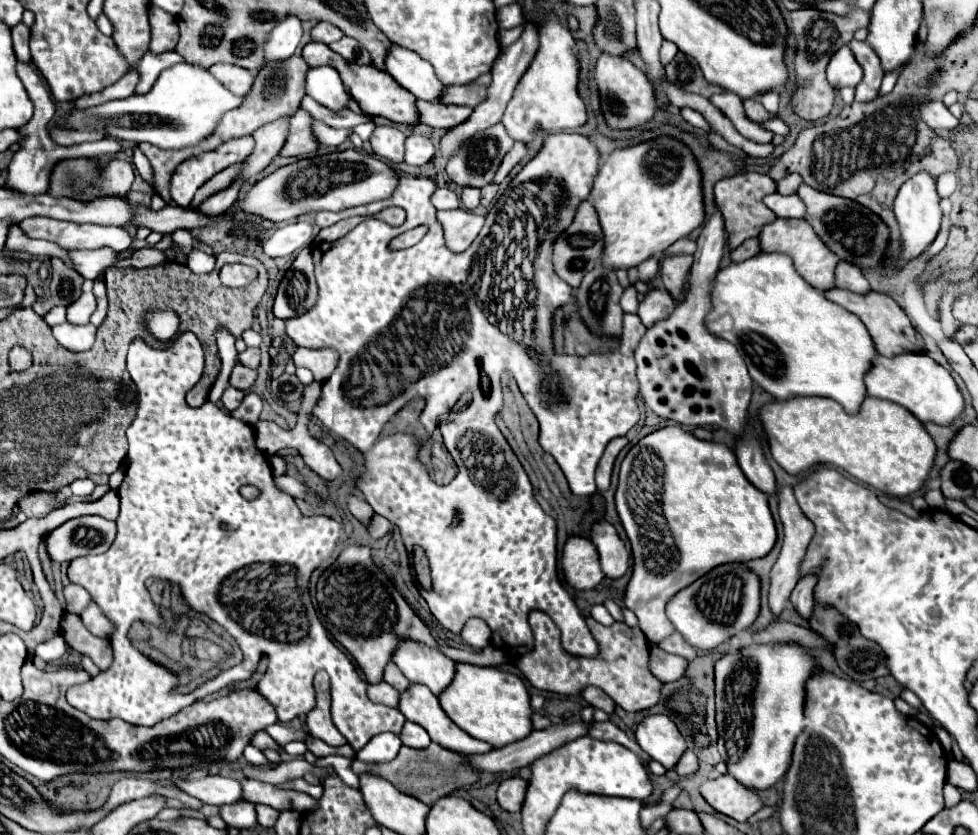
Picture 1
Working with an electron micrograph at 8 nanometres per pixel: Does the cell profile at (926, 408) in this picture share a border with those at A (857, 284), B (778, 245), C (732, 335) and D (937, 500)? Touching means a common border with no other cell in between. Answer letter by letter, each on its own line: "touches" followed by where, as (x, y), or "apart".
A: apart
B: apart
C: touches (866, 373)
D: apart

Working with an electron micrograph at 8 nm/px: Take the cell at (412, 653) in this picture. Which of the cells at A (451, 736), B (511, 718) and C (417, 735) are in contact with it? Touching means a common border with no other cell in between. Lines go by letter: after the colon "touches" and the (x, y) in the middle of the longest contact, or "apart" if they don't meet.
A: touches (427, 687)
B: touches (451, 680)
C: apart

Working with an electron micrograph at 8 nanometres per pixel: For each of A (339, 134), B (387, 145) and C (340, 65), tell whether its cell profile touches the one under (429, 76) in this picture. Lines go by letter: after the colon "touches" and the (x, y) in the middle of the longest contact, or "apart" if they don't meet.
A: apart
B: apart
C: touches (401, 85)

